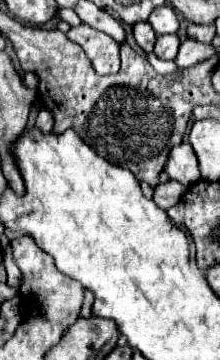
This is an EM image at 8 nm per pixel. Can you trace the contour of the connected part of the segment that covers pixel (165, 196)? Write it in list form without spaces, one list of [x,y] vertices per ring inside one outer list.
[[[169,180],[165,184],[159,184],[155,186],[155,204],[159,204],[161,208],[171,208],[173,204],[177,204],[177,200],[181,200],[181,196],[187,192],[187,188],[175,180]]]

